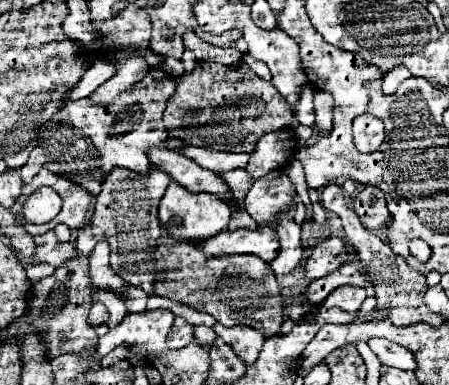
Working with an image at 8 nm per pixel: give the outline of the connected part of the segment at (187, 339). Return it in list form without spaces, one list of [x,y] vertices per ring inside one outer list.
[[[176,318],[174,320],[174,332],[168,334],[168,346],[170,348],[182,348],[186,344],[190,344],[192,338],[192,324],[188,324],[184,318]]]

